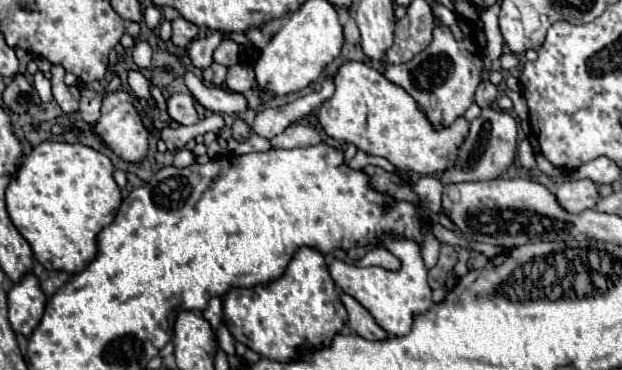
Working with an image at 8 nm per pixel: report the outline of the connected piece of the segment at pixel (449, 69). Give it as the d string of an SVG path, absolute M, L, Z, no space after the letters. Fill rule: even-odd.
M460 22L466 40L464 42L456 42L452 32L448 30L448 26L436 26L434 28L434 40L432 44L416 54L410 62L406 64L388 64L384 70L384 76L404 88L420 106L420 110L424 110L426 118L432 122L434 130L442 130L448 128L456 118L460 118L470 104L474 102L474 92L476 86L480 84L480 72L484 68L484 62L480 58L480 50L478 44L474 40L474 32L466 22Z

